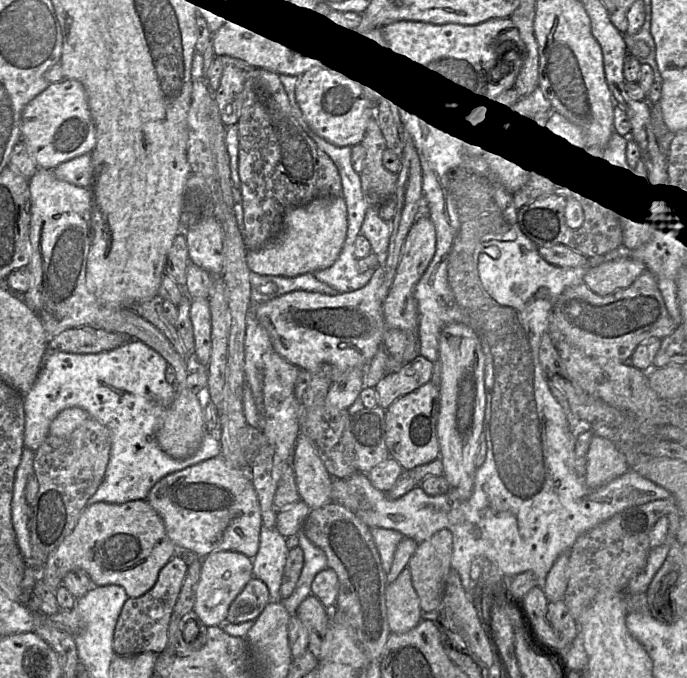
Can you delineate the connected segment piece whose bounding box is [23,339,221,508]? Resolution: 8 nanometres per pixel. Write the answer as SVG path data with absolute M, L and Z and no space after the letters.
M130 340L123 345L99 353L51 352L47 354L31 390L24 395L25 430L24 446L35 452L49 435L53 419L64 409L81 407L90 417L105 425L111 436L110 458L104 478L96 492L86 503L86 508L98 502L121 504L146 499L152 487L164 476L221 454L218 434L205 433L198 450L190 457L176 459L164 452L156 440L157 424L162 413L175 397L174 386L165 379L166 360L140 340Z

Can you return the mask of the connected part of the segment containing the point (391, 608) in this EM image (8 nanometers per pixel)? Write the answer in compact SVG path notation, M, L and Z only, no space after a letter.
M408 567L402 570L394 582L386 585L385 594L387 622L391 633L406 633L419 624L422 610Z

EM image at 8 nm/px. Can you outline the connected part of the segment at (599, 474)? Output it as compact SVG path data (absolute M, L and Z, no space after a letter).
M593 435L587 453L585 481L591 488L599 488L630 470L626 456L608 439Z

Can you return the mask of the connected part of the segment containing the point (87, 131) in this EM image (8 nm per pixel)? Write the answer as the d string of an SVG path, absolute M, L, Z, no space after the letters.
M75 79L50 83L23 108L20 133L38 169L53 170L72 158L90 154L96 146L96 130L83 85Z

